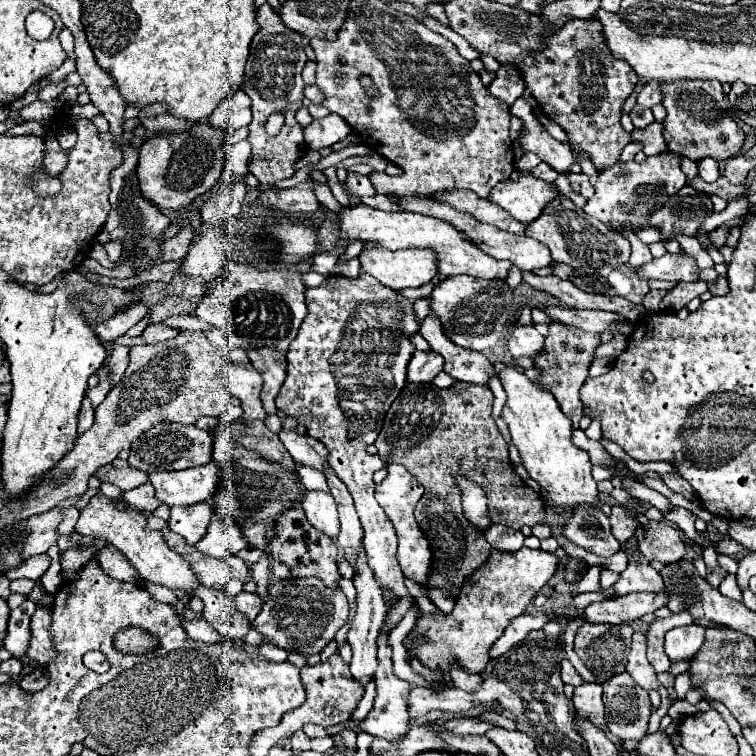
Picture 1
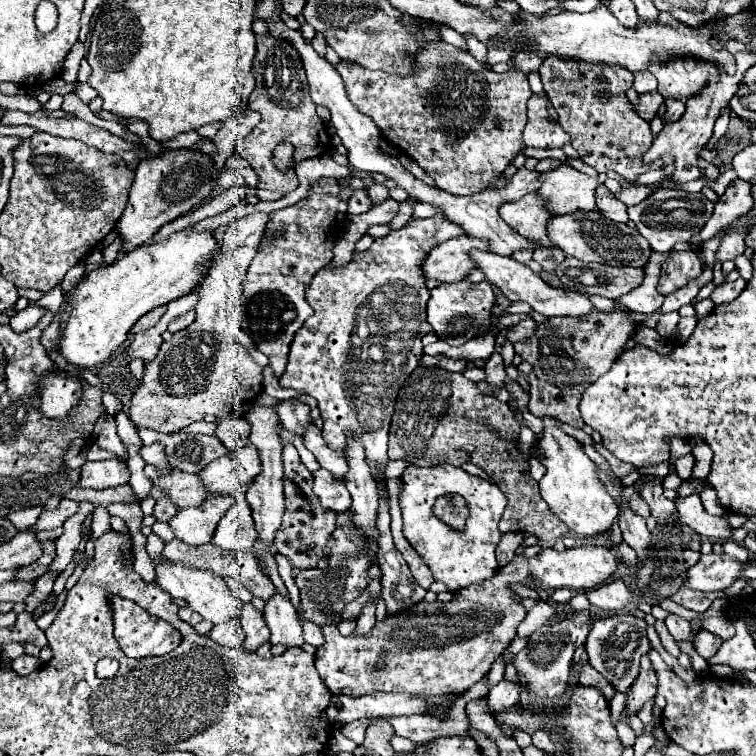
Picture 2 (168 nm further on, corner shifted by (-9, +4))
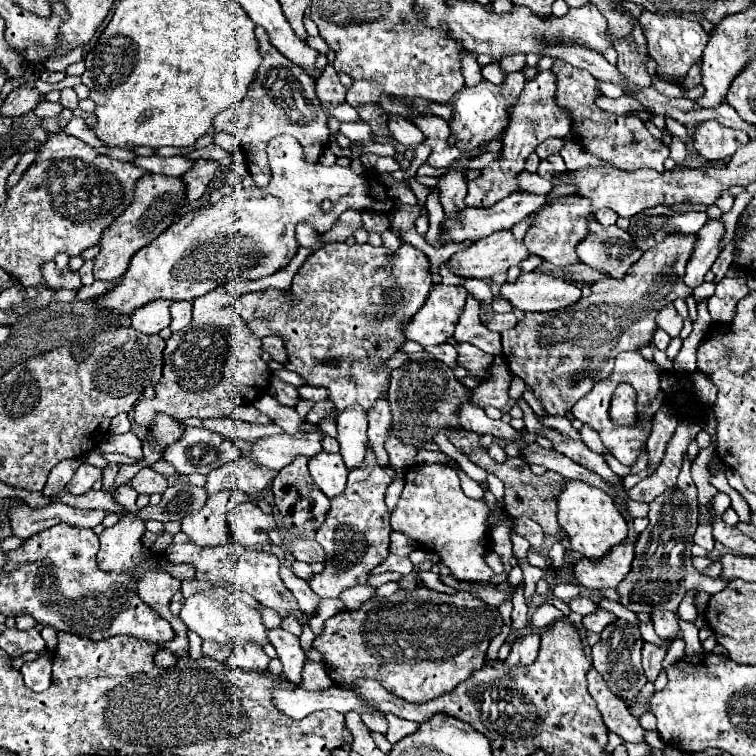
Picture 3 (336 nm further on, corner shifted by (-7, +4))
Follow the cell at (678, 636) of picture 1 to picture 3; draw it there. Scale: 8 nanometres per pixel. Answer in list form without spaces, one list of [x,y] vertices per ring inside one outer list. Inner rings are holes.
[[[654,612],[652,614],[654,630],[660,638],[674,638],[680,630],[680,618],[676,612]]]

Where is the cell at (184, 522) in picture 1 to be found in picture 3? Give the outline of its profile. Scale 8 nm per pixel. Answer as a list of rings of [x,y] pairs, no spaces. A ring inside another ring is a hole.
[[[238,488],[210,496],[200,512],[184,516],[182,532],[198,546],[232,544],[232,540],[228,540],[228,528],[224,528],[224,512],[236,508],[236,504],[242,504],[246,498]]]

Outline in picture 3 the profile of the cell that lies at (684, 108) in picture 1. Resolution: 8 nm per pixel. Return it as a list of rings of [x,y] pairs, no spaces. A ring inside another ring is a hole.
[[[642,10],[638,22],[648,40],[648,54],[656,62],[656,74],[660,80],[680,82],[686,78],[688,70],[694,64],[700,64],[704,44],[708,44],[708,34],[704,32],[704,28],[698,22],[678,16],[660,16],[660,14],[652,14],[648,10]]]

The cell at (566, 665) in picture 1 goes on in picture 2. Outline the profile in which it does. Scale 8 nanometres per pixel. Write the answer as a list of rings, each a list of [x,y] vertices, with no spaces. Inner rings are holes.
[[[590,664],[582,668],[582,672],[580,672],[580,684],[584,684],[584,686],[596,686],[596,688],[604,694],[604,698],[606,698],[608,702],[614,698],[614,688],[612,688],[612,686],[604,680],[604,676],[598,674]]]

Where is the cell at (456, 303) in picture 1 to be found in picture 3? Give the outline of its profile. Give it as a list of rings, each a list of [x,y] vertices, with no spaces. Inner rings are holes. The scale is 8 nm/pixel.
[[[434,284],[426,304],[406,328],[406,338],[422,346],[438,346],[454,336],[468,292],[462,286]]]

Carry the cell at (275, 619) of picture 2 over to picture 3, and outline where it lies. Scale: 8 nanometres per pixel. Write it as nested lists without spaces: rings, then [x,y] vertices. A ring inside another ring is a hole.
[[[276,628],[276,630],[268,630],[268,640],[276,648],[278,658],[282,660],[286,678],[290,682],[298,684],[300,682],[300,668],[302,668],[304,658],[306,658],[298,636],[294,636],[282,628]]]

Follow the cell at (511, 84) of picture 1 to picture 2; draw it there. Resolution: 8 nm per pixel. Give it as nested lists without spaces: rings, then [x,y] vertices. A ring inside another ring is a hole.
[[[518,50],[518,52],[514,54],[512,66],[514,66],[514,68],[520,68],[524,74],[528,74],[528,72],[532,72],[532,70],[538,70],[542,62],[544,62],[542,56],[536,56],[536,54],[528,54],[528,52],[524,52],[524,50]]]

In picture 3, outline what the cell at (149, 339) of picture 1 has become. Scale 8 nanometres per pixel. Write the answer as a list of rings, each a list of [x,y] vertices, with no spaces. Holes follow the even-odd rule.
[[[172,302],[170,314],[172,314],[170,330],[172,330],[172,332],[182,330],[182,328],[188,326],[190,320],[192,320],[192,302]]]

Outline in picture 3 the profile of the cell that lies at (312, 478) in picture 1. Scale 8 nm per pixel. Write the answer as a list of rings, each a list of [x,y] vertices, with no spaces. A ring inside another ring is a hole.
[[[252,404],[248,406],[240,406],[232,412],[232,418],[238,418],[238,420],[244,420],[244,422],[258,422],[258,424],[270,424],[272,420],[266,418],[258,408],[254,408]]]

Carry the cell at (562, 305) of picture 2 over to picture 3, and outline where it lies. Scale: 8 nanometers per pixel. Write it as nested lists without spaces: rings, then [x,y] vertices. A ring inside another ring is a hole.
[[[542,272],[520,274],[516,282],[504,282],[500,286],[500,294],[522,312],[562,310],[582,298],[580,288],[574,284]]]

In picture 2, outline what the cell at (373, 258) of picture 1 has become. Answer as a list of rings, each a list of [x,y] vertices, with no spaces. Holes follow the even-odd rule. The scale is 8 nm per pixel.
[[[458,236],[438,244],[422,264],[426,278],[436,282],[462,282],[462,278],[478,268],[478,264],[470,260],[472,250],[490,252],[484,240],[470,240],[470,236]]]

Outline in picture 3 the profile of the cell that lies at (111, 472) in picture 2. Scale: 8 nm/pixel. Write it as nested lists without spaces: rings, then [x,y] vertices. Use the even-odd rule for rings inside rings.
[[[82,464],[82,466],[74,472],[74,476],[72,476],[72,480],[66,484],[66,488],[68,488],[70,494],[78,496],[78,494],[84,494],[84,492],[92,490],[92,486],[94,486],[96,482],[100,482],[100,480],[102,480],[102,468],[96,468],[96,466],[90,466],[90,464]]]

